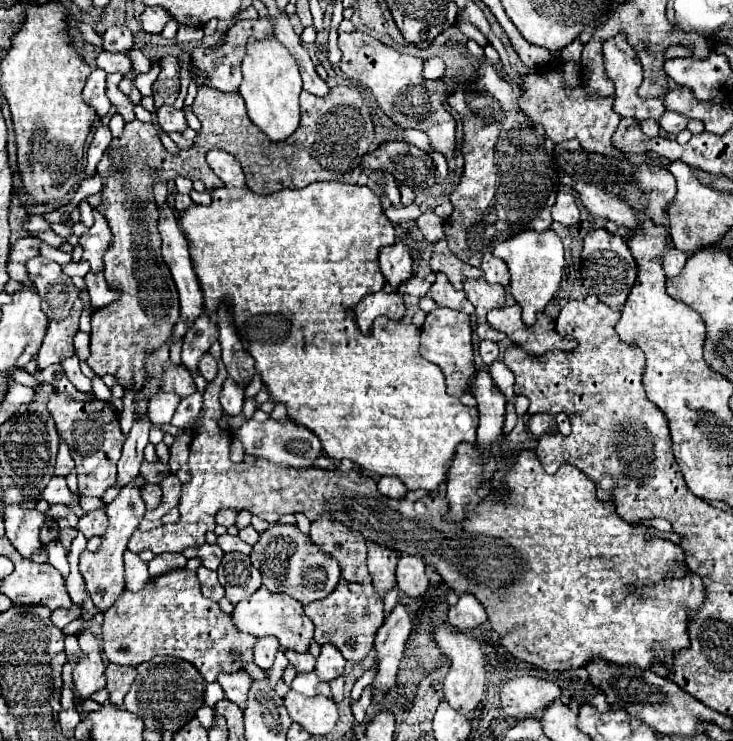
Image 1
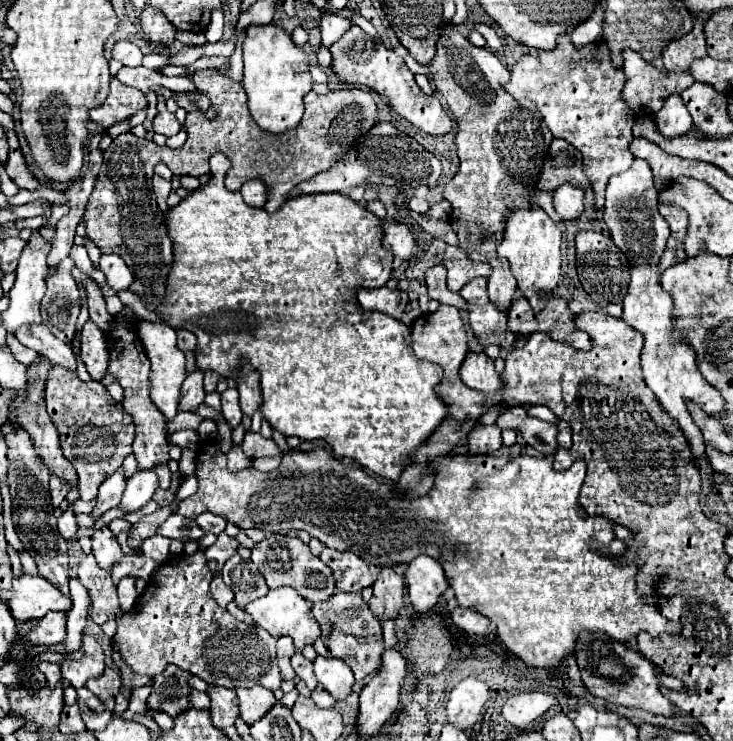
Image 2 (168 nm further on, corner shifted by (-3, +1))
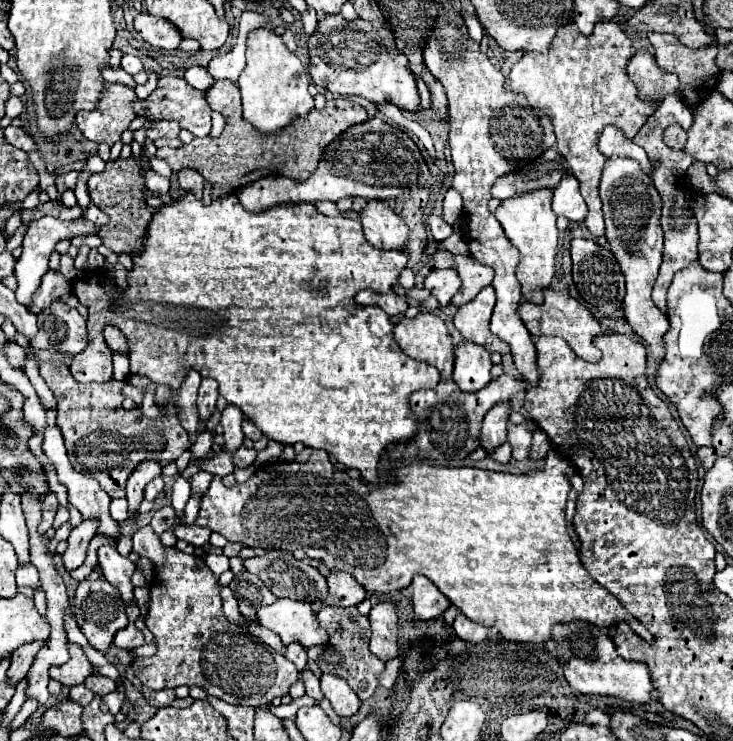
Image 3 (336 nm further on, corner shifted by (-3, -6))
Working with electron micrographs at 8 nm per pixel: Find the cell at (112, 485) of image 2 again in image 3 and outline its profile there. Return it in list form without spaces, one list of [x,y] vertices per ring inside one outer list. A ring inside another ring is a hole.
[[[84,520],[76,528],[72,528],[72,532],[68,536],[68,548],[62,554],[64,570],[70,572],[70,570],[76,570],[78,566],[84,564],[88,544],[94,538],[94,534],[96,534],[96,522],[94,520]]]

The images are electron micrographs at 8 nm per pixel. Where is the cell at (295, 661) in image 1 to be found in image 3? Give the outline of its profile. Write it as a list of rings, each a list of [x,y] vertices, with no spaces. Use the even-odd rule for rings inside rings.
[[[308,668],[302,670],[302,684],[306,686],[306,694],[308,694],[310,698],[314,698],[316,702],[320,702],[320,700],[324,698],[324,694],[322,694],[322,690],[320,690],[320,680],[318,680]]]

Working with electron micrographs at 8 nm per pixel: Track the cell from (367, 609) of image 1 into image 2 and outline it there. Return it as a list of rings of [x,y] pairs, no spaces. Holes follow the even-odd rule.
[[[338,591],[330,599],[314,603],[312,615],[322,627],[322,635],[314,643],[314,649],[318,655],[338,657],[338,659],[346,661],[358,681],[364,679],[366,675],[374,673],[380,667],[380,653],[384,651],[382,625],[380,625],[380,619],[368,609],[368,605],[360,593]]]

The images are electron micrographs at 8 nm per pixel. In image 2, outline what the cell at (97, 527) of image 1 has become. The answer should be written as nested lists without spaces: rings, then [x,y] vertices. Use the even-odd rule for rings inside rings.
[[[100,527],[100,529],[94,531],[94,535],[92,535],[92,553],[94,553],[98,565],[102,569],[108,569],[108,571],[116,561],[120,561],[122,549],[120,549],[114,533],[108,527]]]

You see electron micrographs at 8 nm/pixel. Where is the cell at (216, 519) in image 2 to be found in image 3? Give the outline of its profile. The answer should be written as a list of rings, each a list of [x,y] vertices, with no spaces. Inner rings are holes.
[[[178,524],[174,528],[174,536],[178,540],[190,542],[192,546],[204,546],[208,542],[210,534],[212,532],[208,532],[208,528],[202,528],[202,526],[182,526],[182,524]]]

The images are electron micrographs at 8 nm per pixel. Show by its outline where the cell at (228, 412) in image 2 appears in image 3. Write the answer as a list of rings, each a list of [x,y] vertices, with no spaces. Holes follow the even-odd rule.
[[[228,406],[222,412],[220,424],[222,424],[222,430],[224,430],[222,434],[226,438],[226,444],[224,444],[226,452],[234,452],[234,450],[238,450],[242,446],[242,440],[244,440],[242,420],[244,420],[244,416],[242,416],[240,408],[236,408],[236,406]]]

